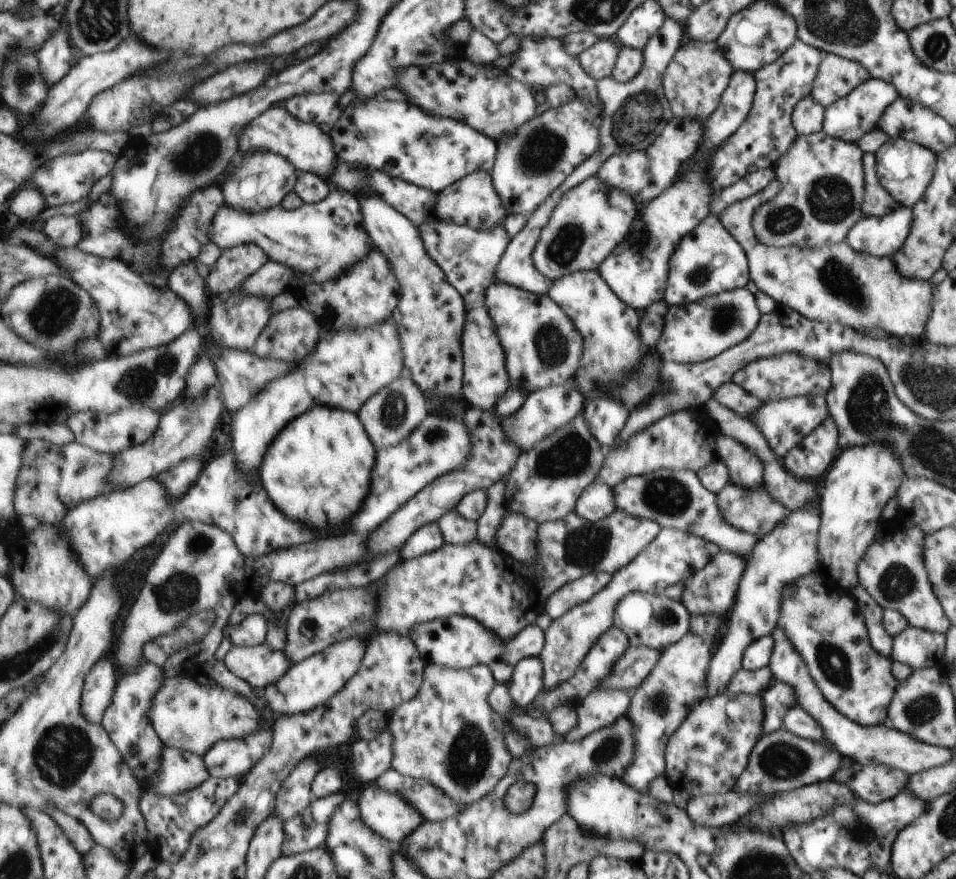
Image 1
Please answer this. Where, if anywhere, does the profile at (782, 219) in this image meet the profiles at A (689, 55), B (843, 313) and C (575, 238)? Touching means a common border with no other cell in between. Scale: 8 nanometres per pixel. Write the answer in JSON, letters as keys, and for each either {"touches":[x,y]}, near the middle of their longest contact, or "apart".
{"A":"apart","B":{"touches":[781,246]},"C":"apart"}

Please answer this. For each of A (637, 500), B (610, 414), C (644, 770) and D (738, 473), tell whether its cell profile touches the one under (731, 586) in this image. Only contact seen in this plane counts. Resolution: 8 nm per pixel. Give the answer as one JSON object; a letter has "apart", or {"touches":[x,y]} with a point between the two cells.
{"A":{"touches":[732,553]},"B":"apart","C":{"touches":[706,613]},"D":"apart"}

